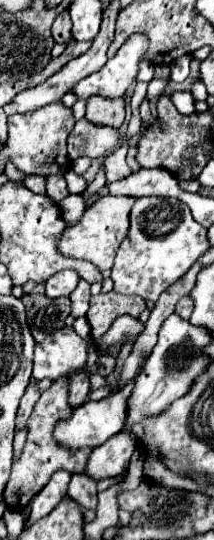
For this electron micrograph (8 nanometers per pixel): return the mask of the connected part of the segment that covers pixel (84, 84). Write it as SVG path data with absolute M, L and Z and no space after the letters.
M132 35L132 39L128 39L120 47L114 59L108 59L108 63L100 71L76 83L72 93L78 99L88 99L92 95L102 95L110 99L122 97L130 87L130 83L136 81L138 63L146 49L148 49L148 41L142 35Z

